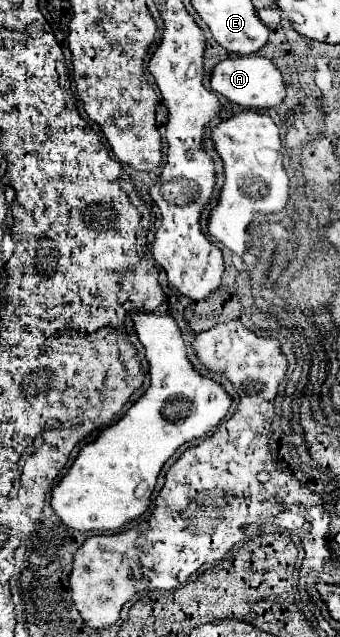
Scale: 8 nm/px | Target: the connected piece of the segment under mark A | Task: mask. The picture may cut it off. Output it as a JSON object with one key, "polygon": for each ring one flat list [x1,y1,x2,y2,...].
{"polygon":[[247,55,247,57,235,57,221,61,211,75,211,89,225,99,251,109,271,109,283,103,285,99,285,81,279,71,279,67,261,55]]}

